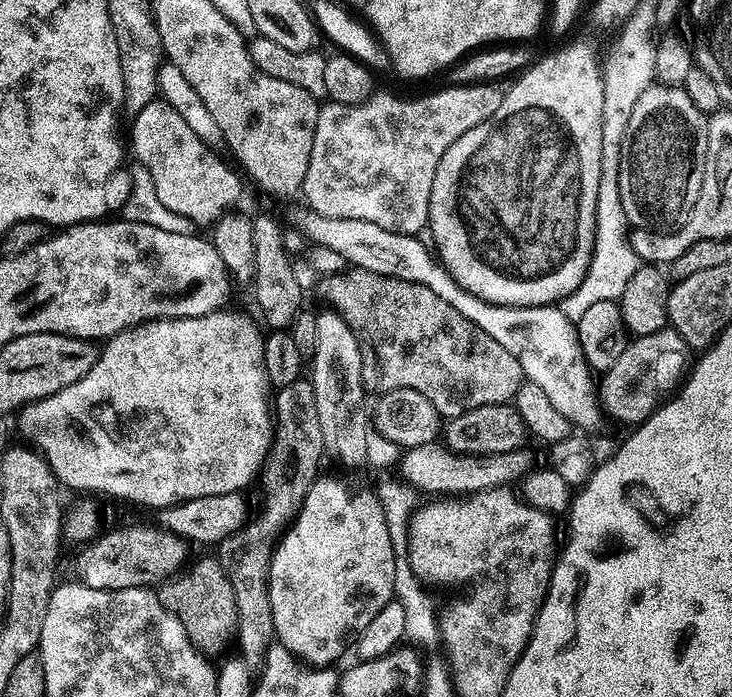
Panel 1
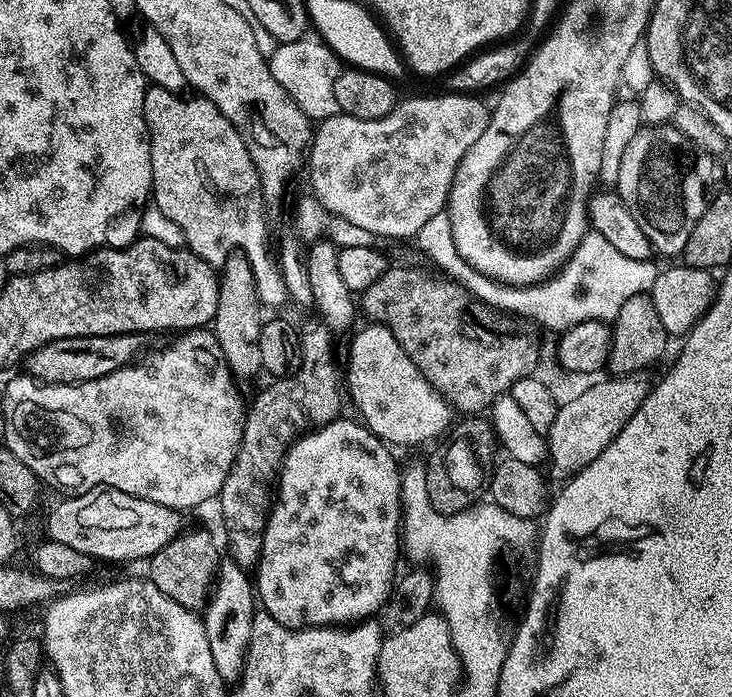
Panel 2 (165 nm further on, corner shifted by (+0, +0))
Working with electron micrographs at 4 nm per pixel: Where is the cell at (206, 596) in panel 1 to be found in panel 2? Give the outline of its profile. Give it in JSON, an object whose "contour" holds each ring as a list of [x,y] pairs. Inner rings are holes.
{"contour":[[[192,528],[189,532],[181,531],[172,541],[167,542],[146,560],[148,566],[146,579],[154,586],[158,586],[158,590],[162,590],[166,598],[174,598],[178,606],[200,610],[206,603],[217,563],[216,544],[212,541],[211,534],[203,532],[200,528]]]}

